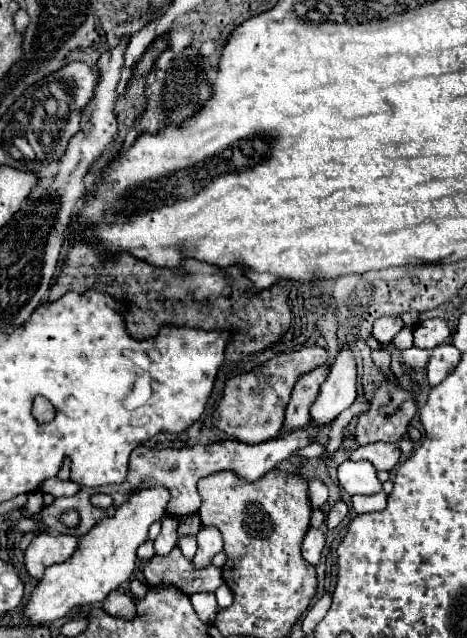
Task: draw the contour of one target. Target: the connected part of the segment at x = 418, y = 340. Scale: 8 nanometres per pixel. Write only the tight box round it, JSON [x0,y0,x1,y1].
[413,319,451,349]

